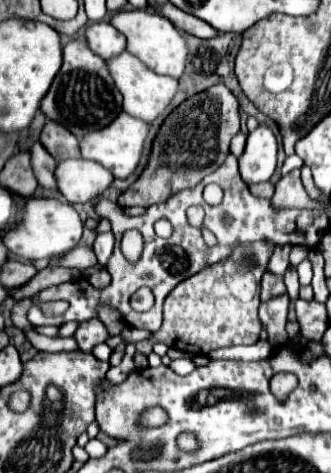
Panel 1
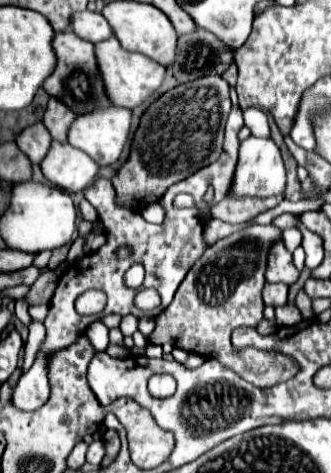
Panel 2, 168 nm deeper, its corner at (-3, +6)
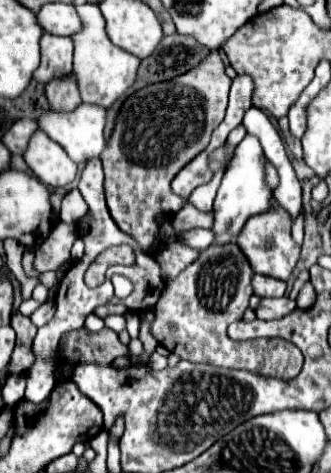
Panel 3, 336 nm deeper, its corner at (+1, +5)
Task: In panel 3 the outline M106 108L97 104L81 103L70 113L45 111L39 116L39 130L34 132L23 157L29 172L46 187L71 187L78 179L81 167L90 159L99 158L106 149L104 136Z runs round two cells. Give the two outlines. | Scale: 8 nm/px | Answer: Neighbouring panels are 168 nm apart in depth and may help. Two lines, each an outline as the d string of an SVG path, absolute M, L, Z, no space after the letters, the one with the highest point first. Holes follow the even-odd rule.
M81 103L70 113L45 111L39 116L39 129L46 132L59 146L62 146L68 156L82 167L90 159L101 157L102 152L106 149L107 140L104 136L106 110L105 107L97 104Z
M40 129L32 135L23 157L29 172L46 187L71 187L80 175L81 166Z

